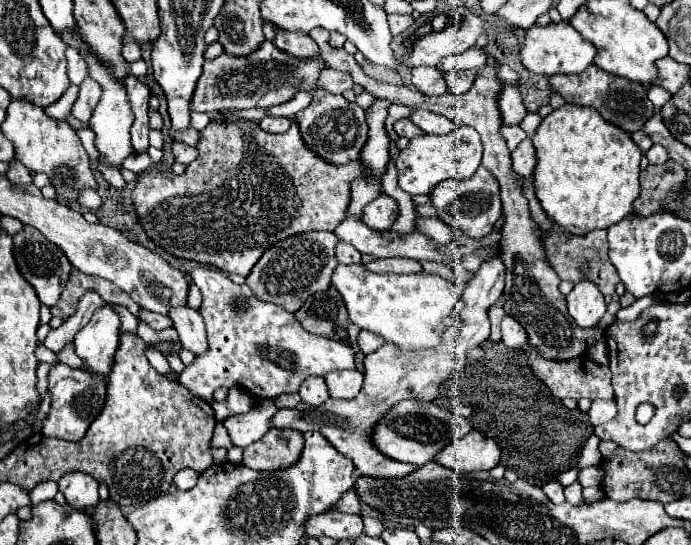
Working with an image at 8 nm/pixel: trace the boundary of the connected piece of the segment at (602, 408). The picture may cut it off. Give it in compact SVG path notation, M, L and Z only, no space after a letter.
M595 399L587 415L593 425L607 423L609 419L613 419L617 415L617 403L615 403L615 399Z

